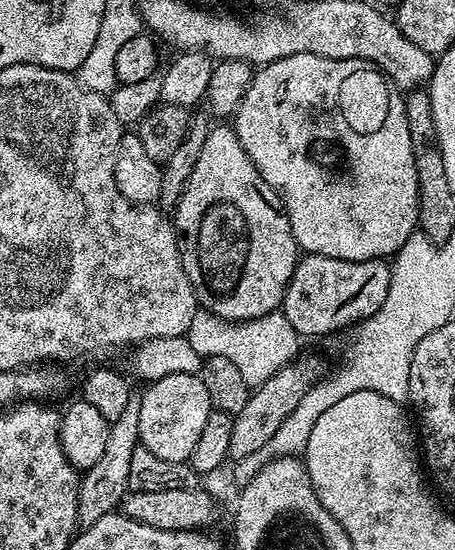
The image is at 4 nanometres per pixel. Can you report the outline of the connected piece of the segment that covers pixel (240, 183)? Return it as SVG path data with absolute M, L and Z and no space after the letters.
M214 126L207 141L203 141L199 161L195 161L177 206L172 208L171 222L177 232L181 264L193 287L193 294L204 310L231 322L247 322L271 315L280 308L287 285L297 268L299 248L291 233L289 218L285 216L285 206L271 185L263 181L232 126Z

